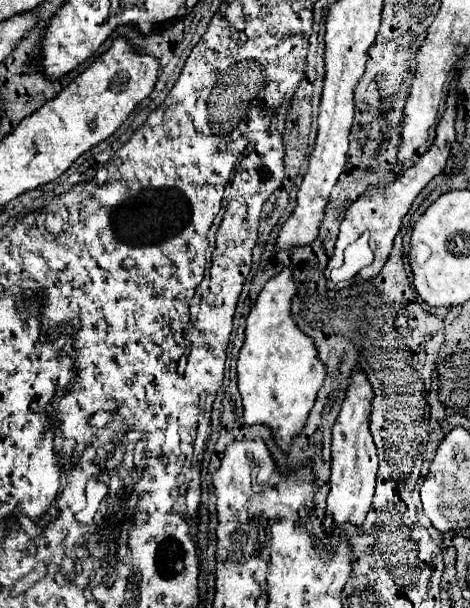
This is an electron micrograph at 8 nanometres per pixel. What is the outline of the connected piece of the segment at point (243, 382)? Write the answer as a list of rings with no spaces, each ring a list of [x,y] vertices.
[[[292,267],[282,269],[264,285],[246,319],[246,337],[236,363],[244,425],[260,423],[270,427],[278,449],[284,453],[288,453],[292,439],[302,433],[316,393],[326,377],[324,363],[320,363],[312,339],[308,339],[292,319],[290,299],[294,293],[296,283],[292,281]]]

